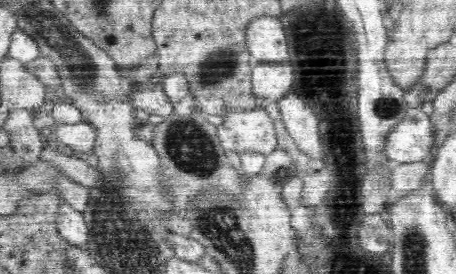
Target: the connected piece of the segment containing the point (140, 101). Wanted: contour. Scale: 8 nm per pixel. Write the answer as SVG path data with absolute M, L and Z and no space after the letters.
M142 82L132 98L135 109L142 109L150 115L158 115L164 118L174 116L173 104L163 90L162 84L154 86L152 82Z

